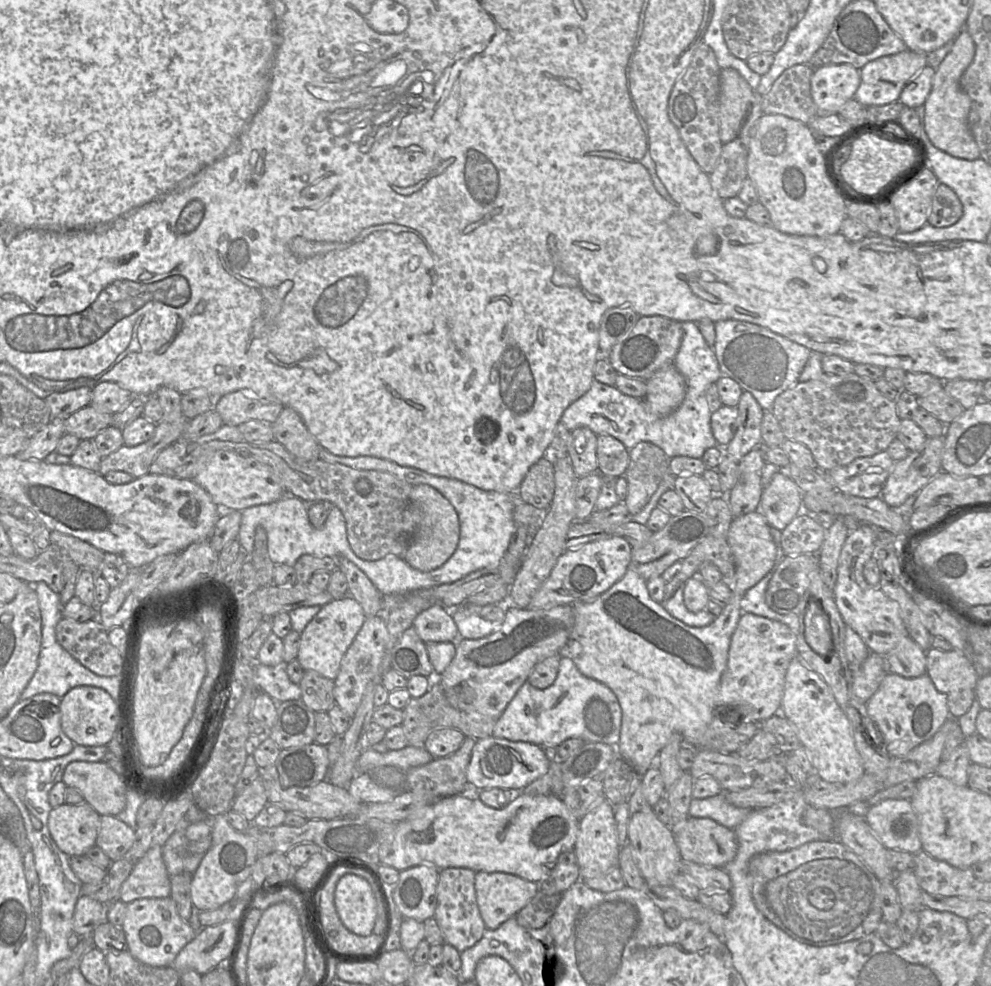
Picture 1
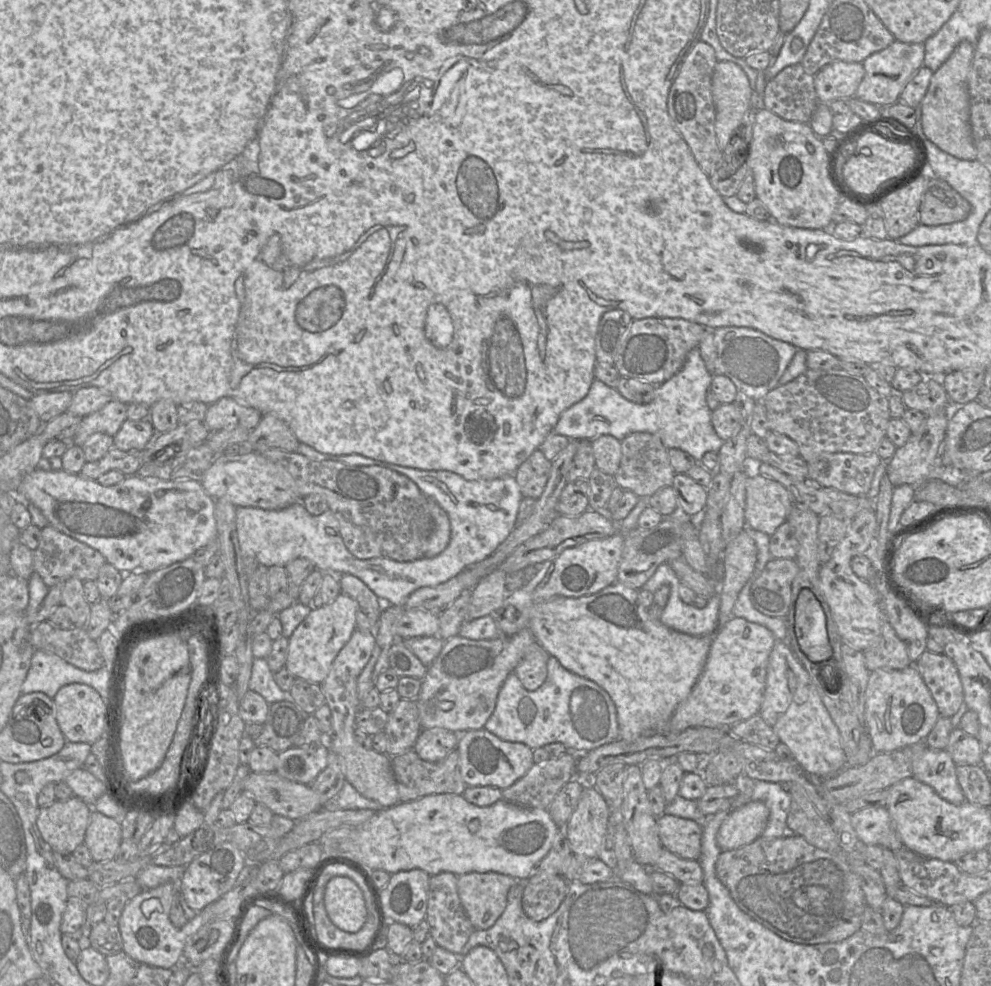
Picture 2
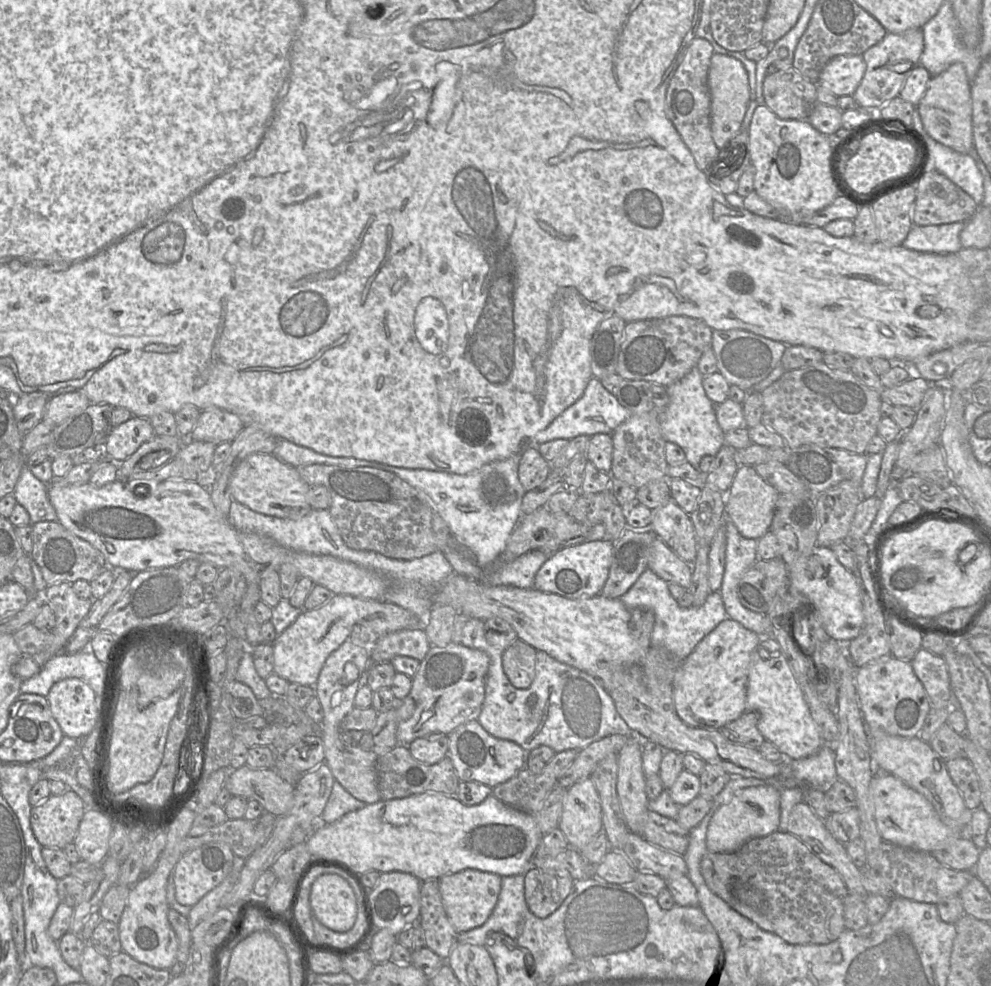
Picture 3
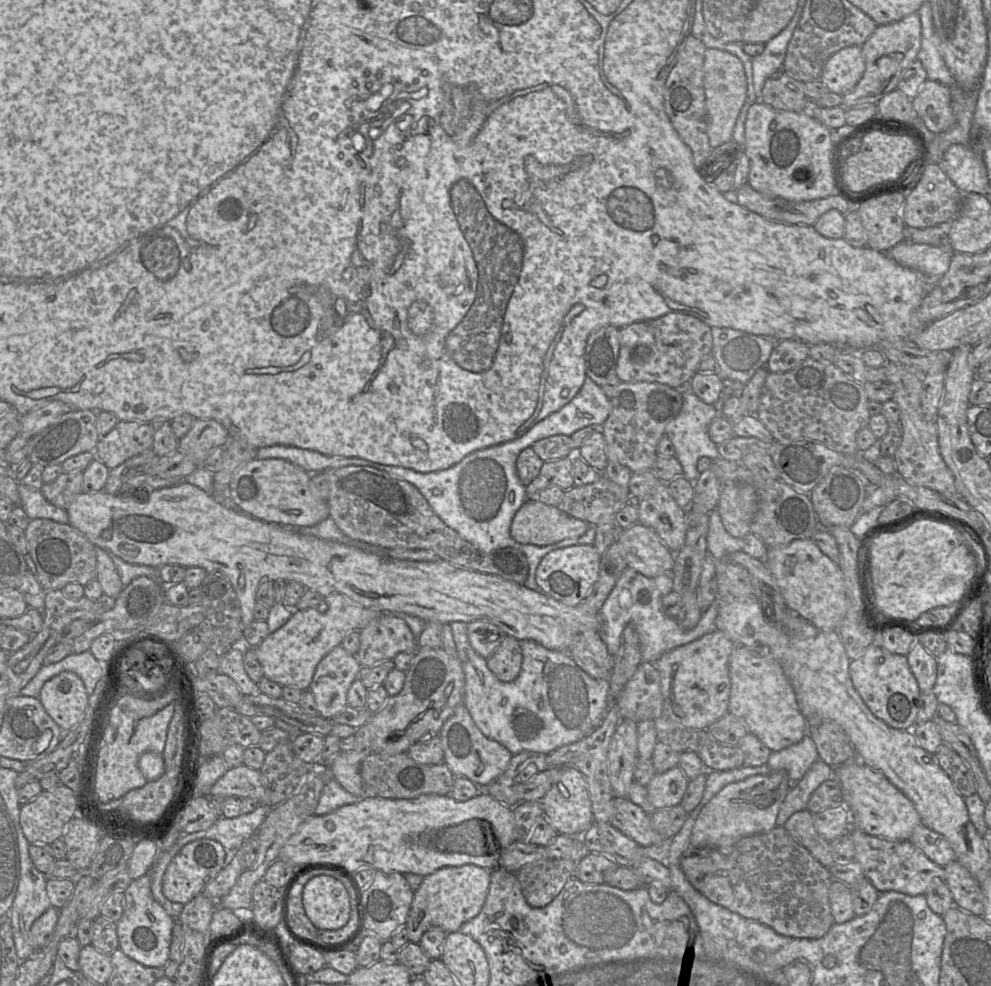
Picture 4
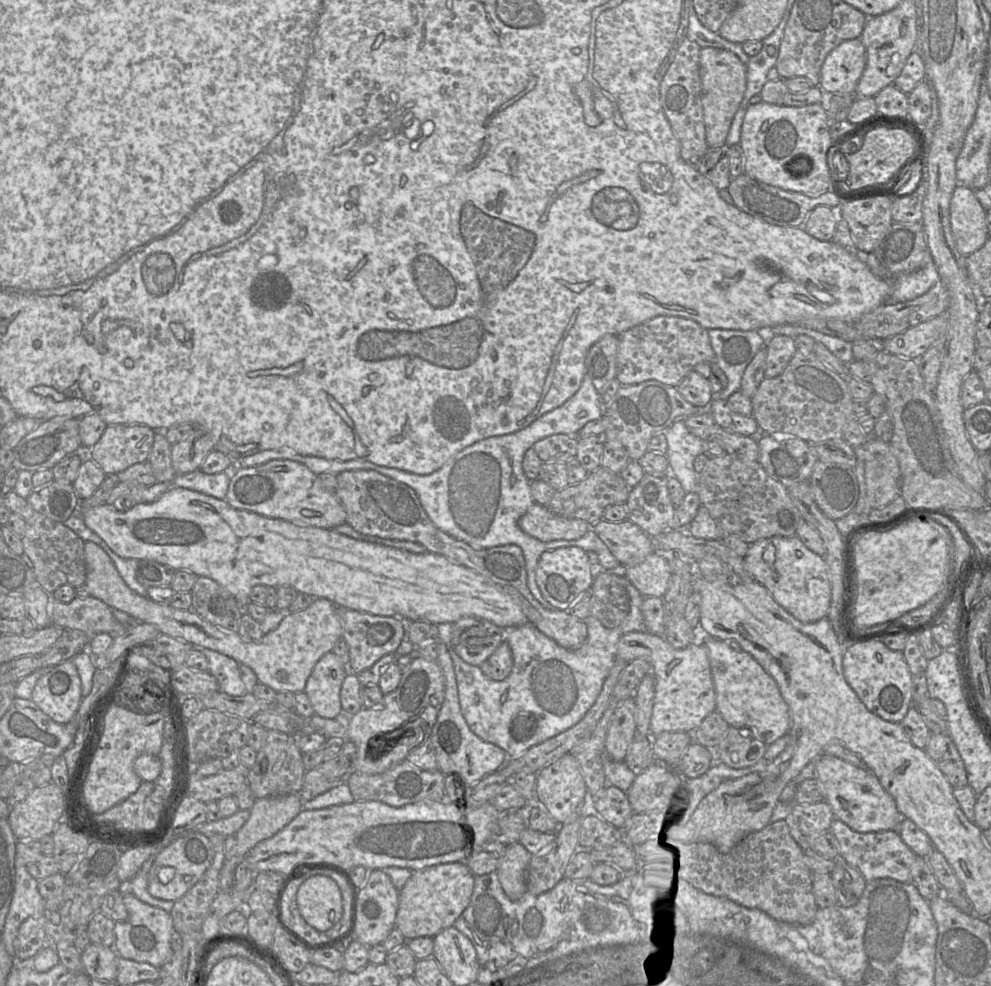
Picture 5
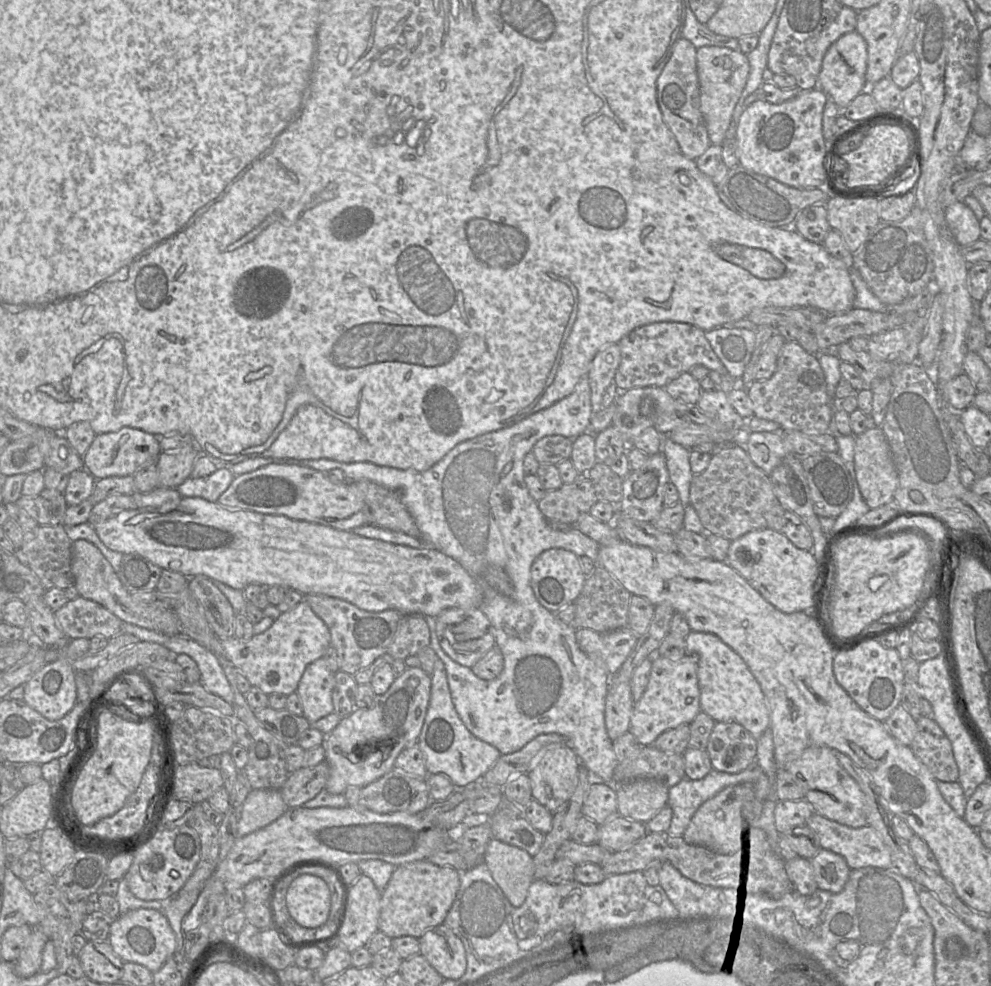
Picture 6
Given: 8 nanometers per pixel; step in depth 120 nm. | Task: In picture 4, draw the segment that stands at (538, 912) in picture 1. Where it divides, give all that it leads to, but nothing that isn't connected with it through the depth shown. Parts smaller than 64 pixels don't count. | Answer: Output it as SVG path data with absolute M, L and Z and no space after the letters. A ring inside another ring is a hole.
M547 859L525 865L516 875L527 903L541 908L561 892L575 868L573 860Z

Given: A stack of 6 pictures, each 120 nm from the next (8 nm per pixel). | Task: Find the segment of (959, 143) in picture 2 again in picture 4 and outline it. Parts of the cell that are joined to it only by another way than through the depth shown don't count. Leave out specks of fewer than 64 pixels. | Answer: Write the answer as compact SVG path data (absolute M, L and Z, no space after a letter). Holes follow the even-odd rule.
M926 80L912 99L916 115L933 133L949 129L955 122L952 88L938 81Z

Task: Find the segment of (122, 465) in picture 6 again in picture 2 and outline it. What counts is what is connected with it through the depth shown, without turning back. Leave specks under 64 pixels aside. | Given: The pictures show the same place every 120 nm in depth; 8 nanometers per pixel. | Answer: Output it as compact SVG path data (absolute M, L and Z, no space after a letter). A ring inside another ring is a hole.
M149 419L125 420L113 436L113 447L123 451L144 450L155 435L156 431Z

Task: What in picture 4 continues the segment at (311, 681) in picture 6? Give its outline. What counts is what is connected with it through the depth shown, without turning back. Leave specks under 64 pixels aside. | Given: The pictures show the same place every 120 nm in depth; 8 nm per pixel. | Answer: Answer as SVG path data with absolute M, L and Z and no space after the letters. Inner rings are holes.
M341 645L333 648L317 665L309 691L313 694L319 714L330 719L347 704L347 693L362 666L355 655Z

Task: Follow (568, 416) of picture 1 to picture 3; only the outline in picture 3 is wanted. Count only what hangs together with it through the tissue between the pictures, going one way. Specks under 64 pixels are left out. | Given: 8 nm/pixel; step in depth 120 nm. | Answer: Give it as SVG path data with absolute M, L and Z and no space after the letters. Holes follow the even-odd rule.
M695 366L687 375L666 387L669 403L659 415L662 436L666 442L680 446L686 460L695 469L704 456L715 457L724 445L724 432L720 428L715 413L715 404L707 397L703 388L703 375ZM593 376L582 396L556 417L545 429L538 432L532 445L538 446L553 439L571 440L579 435L612 434L627 417L628 411L626 408L618 402L614 394L604 388L600 379Z

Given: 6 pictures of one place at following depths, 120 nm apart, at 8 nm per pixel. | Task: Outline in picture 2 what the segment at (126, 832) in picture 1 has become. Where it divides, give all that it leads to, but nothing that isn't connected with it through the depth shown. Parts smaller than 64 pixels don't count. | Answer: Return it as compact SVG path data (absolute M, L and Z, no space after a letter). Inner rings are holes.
M93 810L85 833L84 844L94 862L115 859L123 841L121 824L98 811Z

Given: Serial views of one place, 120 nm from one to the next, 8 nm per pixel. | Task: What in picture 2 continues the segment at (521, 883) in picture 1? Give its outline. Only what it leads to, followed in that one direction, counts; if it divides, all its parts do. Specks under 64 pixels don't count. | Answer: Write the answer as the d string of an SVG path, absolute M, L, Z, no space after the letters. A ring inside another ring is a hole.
M497 872L458 876L458 895L475 930L494 925L506 908L510 888L516 883L516 879Z

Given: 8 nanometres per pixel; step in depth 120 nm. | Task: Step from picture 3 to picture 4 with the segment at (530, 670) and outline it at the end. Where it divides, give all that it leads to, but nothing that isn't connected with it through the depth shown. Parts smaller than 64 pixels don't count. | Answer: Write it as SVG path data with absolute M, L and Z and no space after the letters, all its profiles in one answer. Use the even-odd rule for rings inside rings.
M506 635L500 647L487 660L489 670L502 682L513 682L521 672L523 655L521 645Z

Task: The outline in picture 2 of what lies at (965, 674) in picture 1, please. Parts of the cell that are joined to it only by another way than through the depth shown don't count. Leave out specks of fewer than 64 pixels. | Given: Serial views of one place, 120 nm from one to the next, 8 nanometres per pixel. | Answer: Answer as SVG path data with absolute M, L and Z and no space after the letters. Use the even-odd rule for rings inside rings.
M925 650L912 663L928 687L940 716L951 718L964 703L963 687L954 662L945 654Z

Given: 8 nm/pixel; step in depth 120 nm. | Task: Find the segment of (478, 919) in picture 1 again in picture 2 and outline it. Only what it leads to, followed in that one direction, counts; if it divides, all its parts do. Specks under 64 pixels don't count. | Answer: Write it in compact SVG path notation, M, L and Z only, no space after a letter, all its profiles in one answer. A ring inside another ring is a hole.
M450 872L431 876L426 920L430 927L430 935L437 945L459 956L475 928L460 901L457 880L458 876Z

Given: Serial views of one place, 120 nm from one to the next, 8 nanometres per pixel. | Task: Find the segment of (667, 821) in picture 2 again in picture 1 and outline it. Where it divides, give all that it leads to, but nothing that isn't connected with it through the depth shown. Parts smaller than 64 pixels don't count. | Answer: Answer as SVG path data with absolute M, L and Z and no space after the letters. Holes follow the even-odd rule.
M688 817L671 830L685 862L724 868L737 854L738 843L734 829L712 819Z

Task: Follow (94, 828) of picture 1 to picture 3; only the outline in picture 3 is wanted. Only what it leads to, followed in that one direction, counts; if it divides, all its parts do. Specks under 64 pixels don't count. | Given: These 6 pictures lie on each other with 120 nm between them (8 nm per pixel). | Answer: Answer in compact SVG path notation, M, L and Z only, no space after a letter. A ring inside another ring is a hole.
M72 790L63 795L50 795L32 807L30 823L32 831L42 847L63 849L74 842L80 822L85 814L82 799Z

